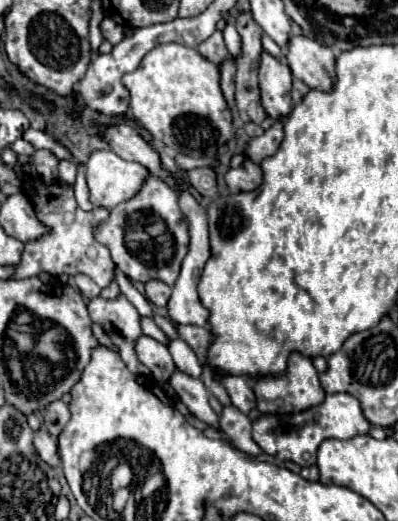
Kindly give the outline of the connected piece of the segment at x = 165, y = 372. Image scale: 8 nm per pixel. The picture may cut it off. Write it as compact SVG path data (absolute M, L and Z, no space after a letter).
M141 335L137 339L135 351L137 351L139 361L151 371L151 375L159 383L167 383L167 379L175 373L175 363L171 359L169 349L161 343L157 343L155 339L151 339L147 335Z

